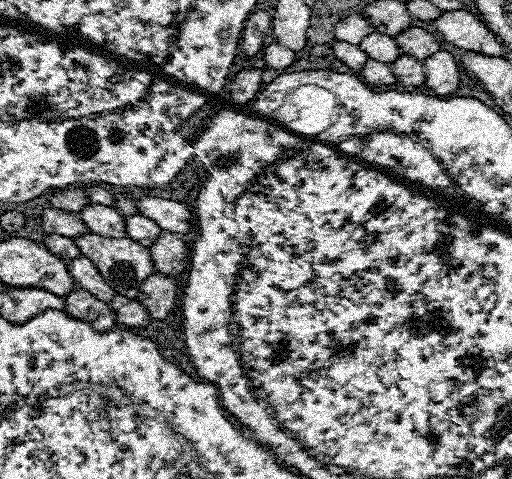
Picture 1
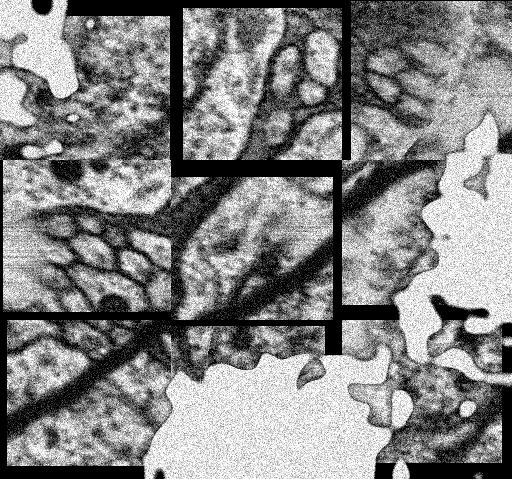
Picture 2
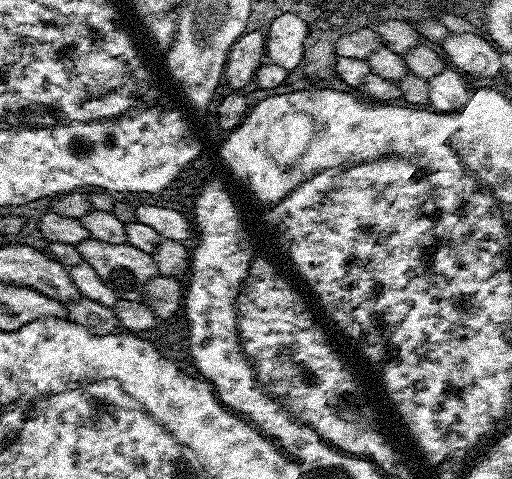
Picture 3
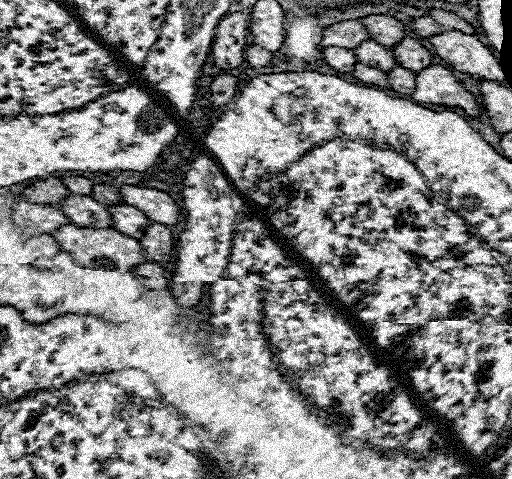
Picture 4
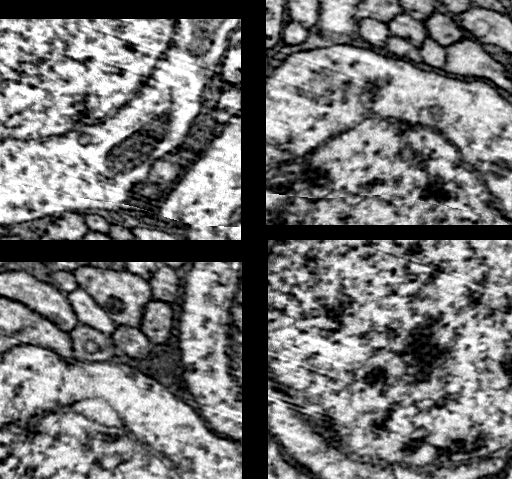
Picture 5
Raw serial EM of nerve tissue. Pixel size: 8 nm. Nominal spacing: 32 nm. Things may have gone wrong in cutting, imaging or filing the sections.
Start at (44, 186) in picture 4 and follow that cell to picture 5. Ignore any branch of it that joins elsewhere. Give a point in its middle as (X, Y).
(71, 228)

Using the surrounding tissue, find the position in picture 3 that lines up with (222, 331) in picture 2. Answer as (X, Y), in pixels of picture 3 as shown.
(265, 349)

